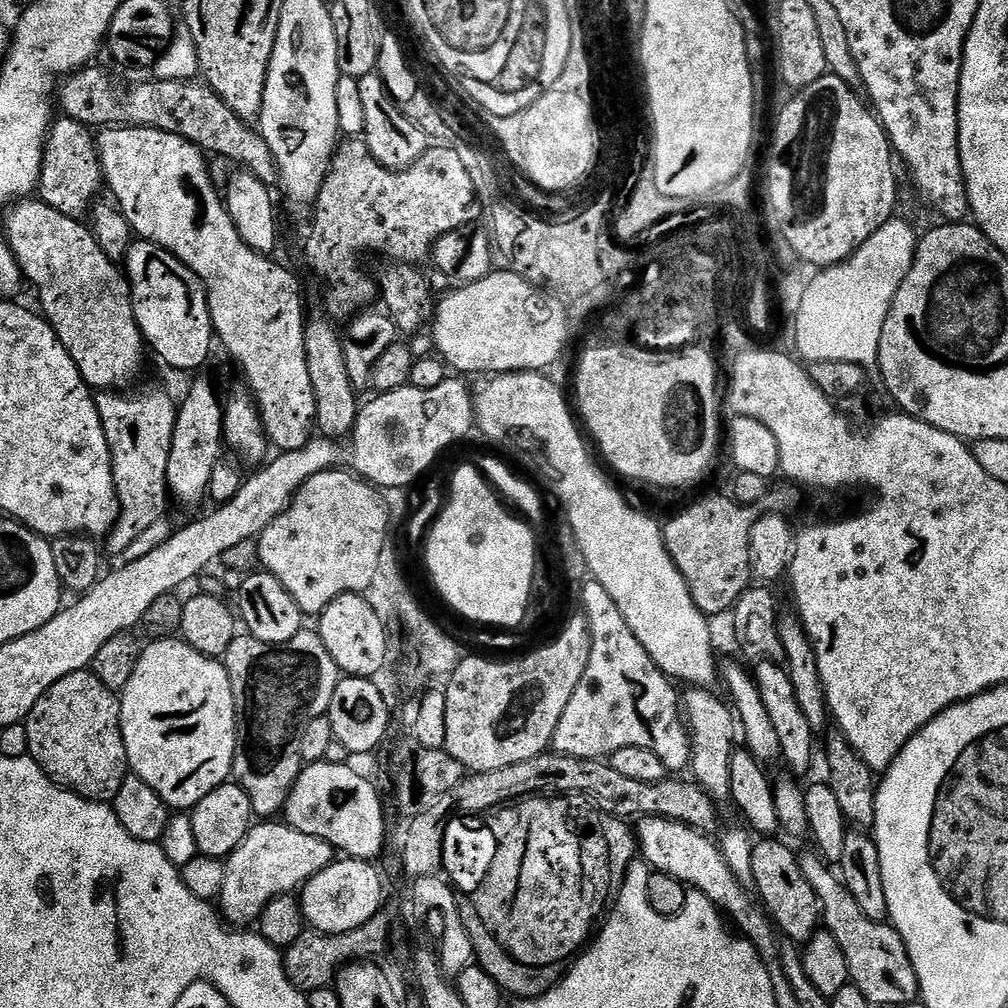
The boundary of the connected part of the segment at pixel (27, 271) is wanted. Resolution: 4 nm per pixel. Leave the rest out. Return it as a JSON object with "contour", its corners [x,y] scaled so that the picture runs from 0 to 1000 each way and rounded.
{"contour":[[[24,196],[13,201],[7,209],[3,233],[8,235],[8,242],[24,270],[25,279],[40,286],[42,313],[52,322],[62,343],[65,343],[69,355],[73,355],[87,384],[92,387],[119,387],[127,383],[143,365],[145,338],[133,312],[131,285],[120,263],[118,266],[115,263],[118,261],[104,252],[86,221],[73,214],[58,212],[58,208],[39,196]]]}

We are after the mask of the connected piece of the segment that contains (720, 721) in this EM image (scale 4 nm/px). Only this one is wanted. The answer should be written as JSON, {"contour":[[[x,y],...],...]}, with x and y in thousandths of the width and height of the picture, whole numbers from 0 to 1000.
{"contour":[[[684,682],[677,690],[677,709],[687,734],[685,755],[686,773],[697,782],[711,799],[721,799],[726,793],[724,784],[724,752],[732,745],[732,715],[727,703],[713,694],[707,686]]]}

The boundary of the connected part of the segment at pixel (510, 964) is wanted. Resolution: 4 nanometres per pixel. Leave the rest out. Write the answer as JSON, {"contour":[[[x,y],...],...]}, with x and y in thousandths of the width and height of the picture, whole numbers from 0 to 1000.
{"contour":[[[555,788],[521,790],[519,794],[505,798],[505,804],[498,808],[498,812],[495,813],[492,819],[494,821],[492,829],[496,829],[496,849],[492,849],[492,861],[488,861],[488,866],[483,872],[483,880],[479,881],[476,888],[469,888],[468,893],[460,893],[455,897],[457,913],[469,936],[471,955],[479,960],[482,966],[486,966],[488,973],[496,979],[497,985],[504,987],[505,984],[506,987],[512,988],[511,990],[541,988],[547,980],[552,979],[559,972],[561,964],[565,959],[565,953],[584,936],[585,930],[588,928],[587,916],[591,912],[594,914],[600,908],[599,897],[606,898],[609,890],[614,886],[618,865],[633,849],[631,826],[628,818],[622,813],[594,806],[592,802],[582,796]]]}

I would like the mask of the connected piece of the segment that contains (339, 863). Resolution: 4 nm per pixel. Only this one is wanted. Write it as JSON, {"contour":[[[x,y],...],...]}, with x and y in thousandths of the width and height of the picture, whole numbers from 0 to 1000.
{"contour":[[[337,851],[323,863],[312,867],[296,889],[303,914],[315,926],[337,928],[359,920],[364,913],[371,911],[382,896],[381,877],[373,859],[364,853]]]}

